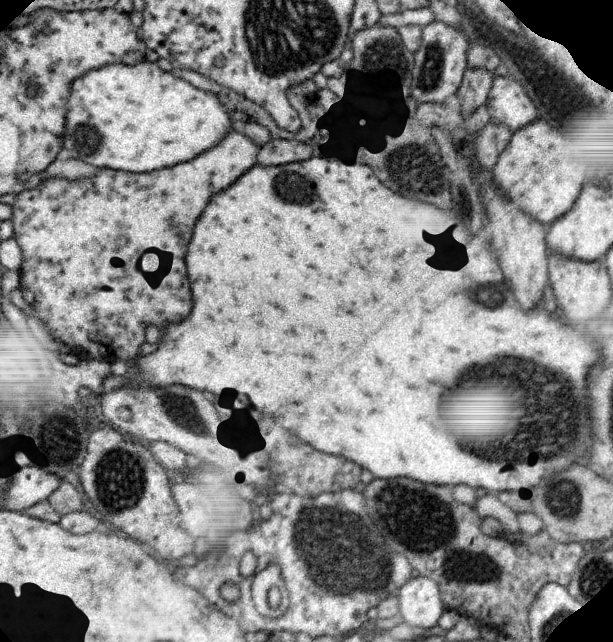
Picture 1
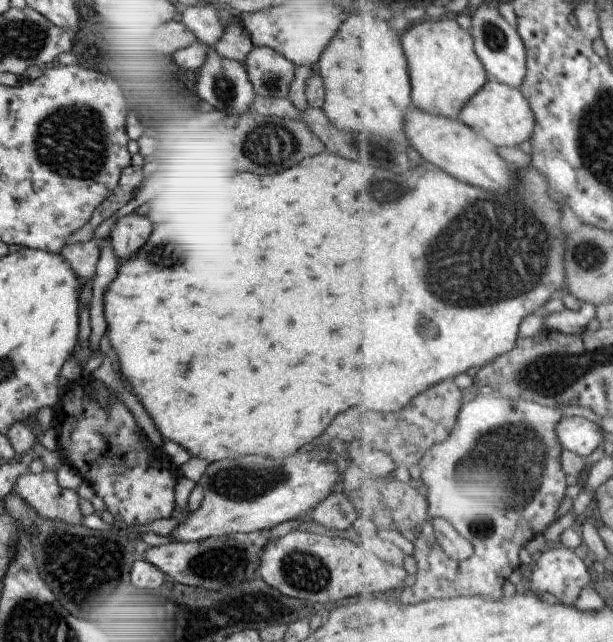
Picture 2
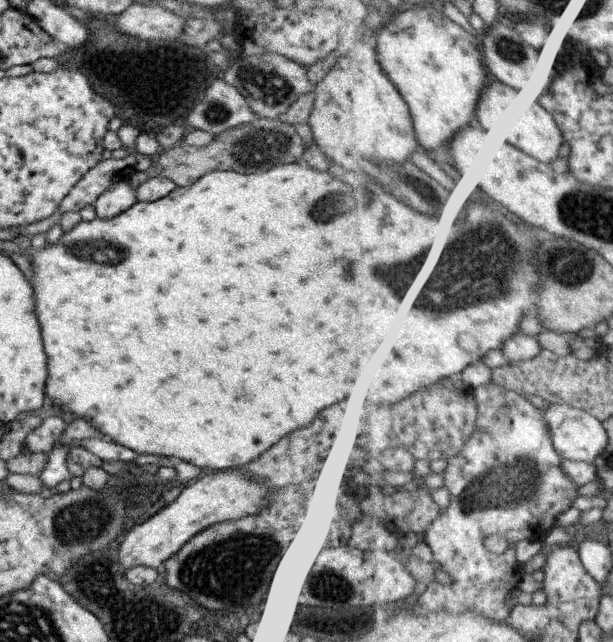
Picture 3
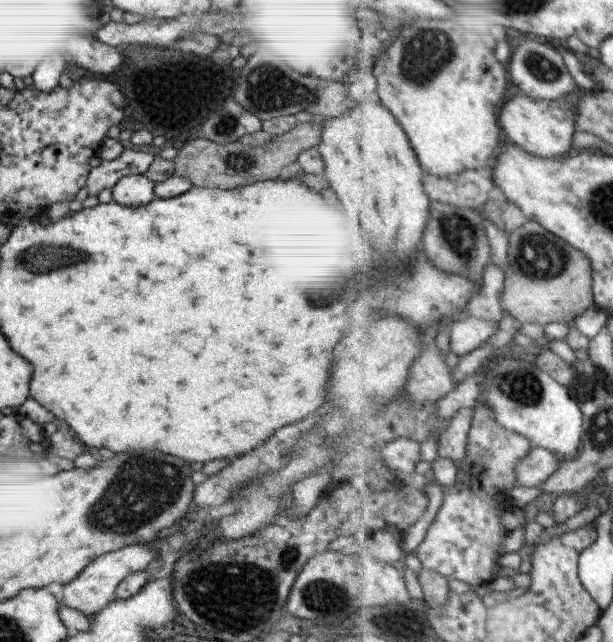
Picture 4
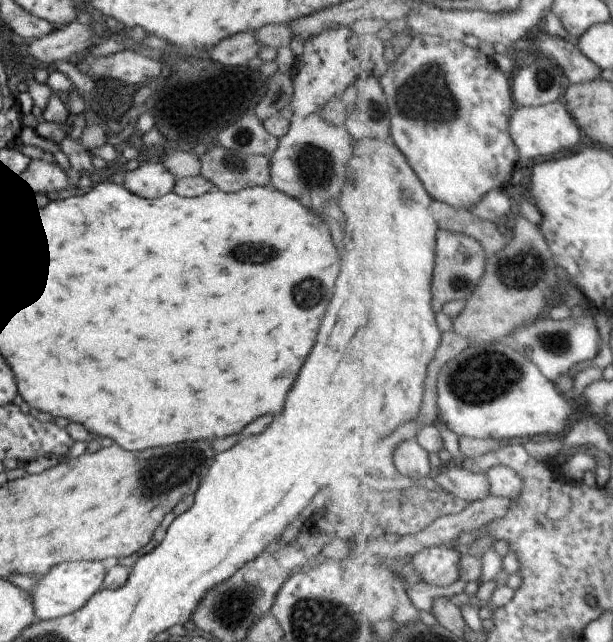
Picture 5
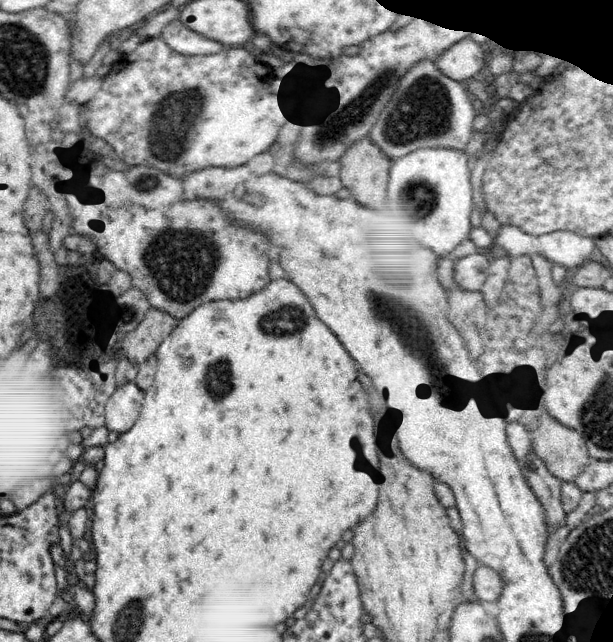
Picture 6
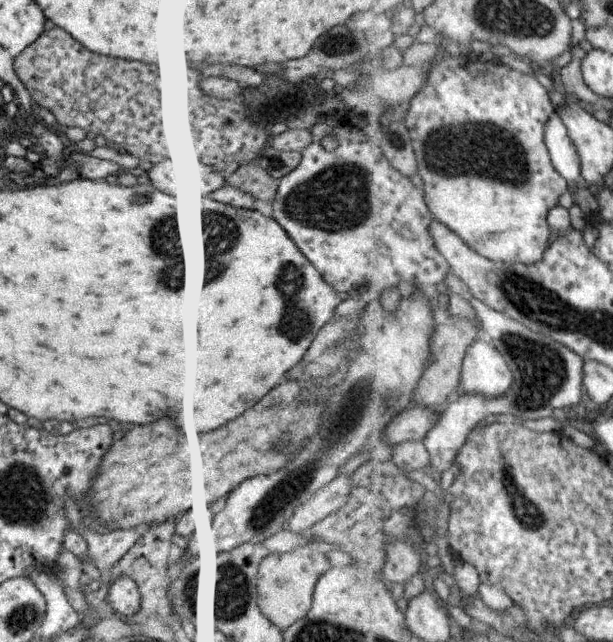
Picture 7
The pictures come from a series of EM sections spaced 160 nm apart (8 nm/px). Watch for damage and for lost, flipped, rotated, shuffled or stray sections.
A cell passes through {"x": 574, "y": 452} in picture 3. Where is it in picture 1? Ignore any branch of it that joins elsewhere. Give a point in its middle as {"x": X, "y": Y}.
{"x": 420, "y": 602}

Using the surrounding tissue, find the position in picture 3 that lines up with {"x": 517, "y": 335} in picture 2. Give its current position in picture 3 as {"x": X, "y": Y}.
{"x": 531, "y": 342}

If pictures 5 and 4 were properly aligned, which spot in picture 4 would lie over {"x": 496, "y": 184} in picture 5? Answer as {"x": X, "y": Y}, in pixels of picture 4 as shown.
{"x": 496, "y": 184}

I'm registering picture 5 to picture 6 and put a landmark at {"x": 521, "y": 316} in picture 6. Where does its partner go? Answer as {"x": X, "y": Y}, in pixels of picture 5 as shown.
{"x": 383, "y": 521}

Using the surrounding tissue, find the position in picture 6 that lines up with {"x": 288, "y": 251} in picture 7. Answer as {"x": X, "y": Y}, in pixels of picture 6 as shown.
{"x": 232, "y": 322}

